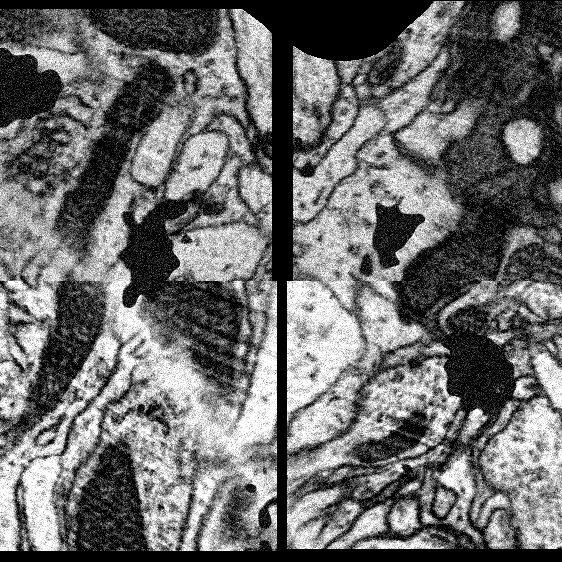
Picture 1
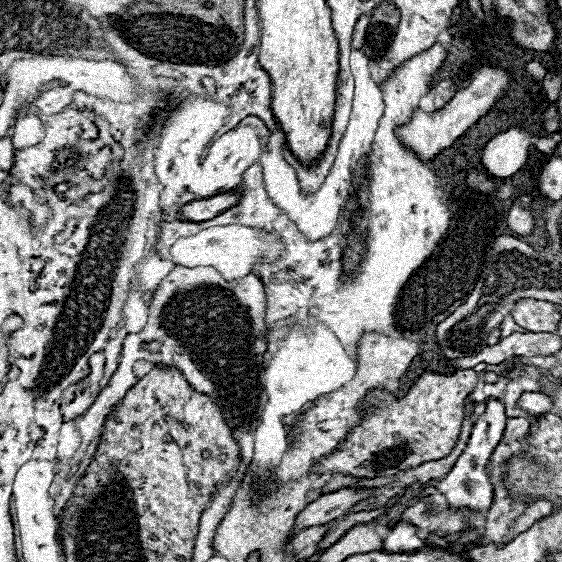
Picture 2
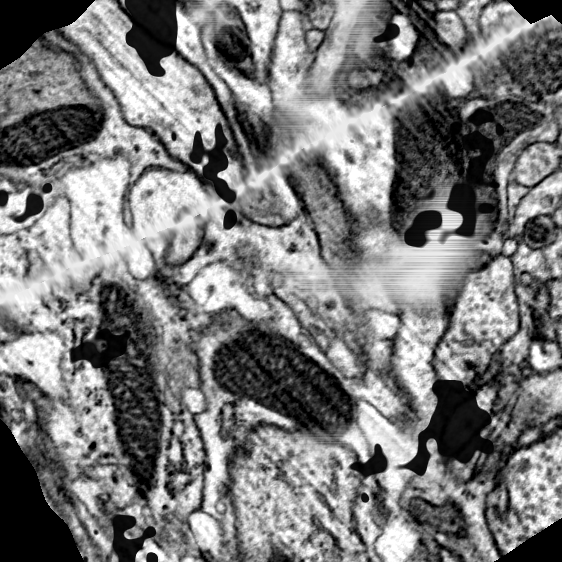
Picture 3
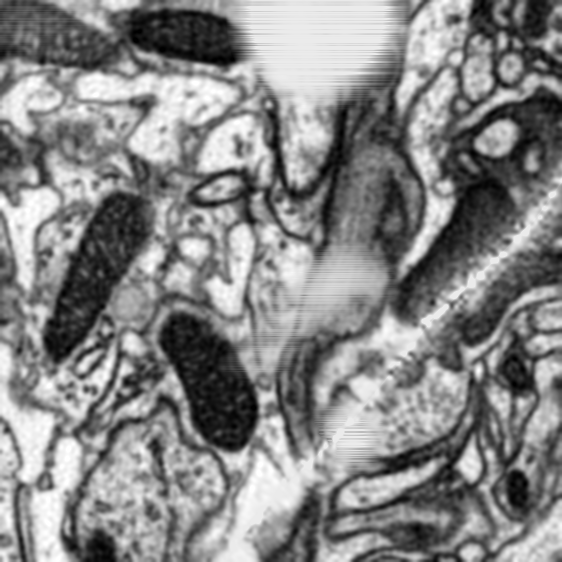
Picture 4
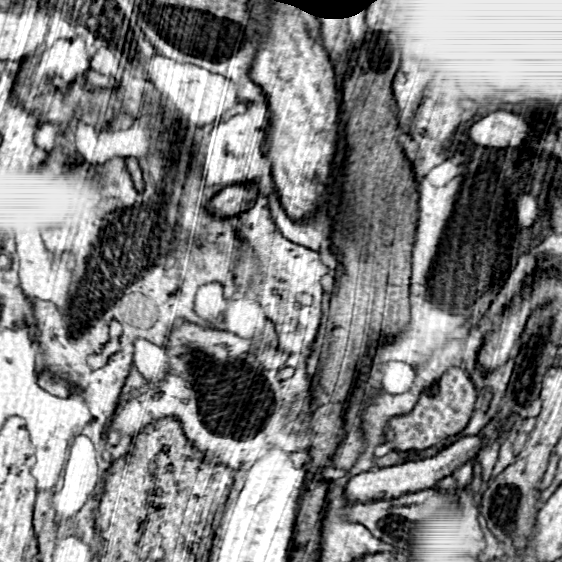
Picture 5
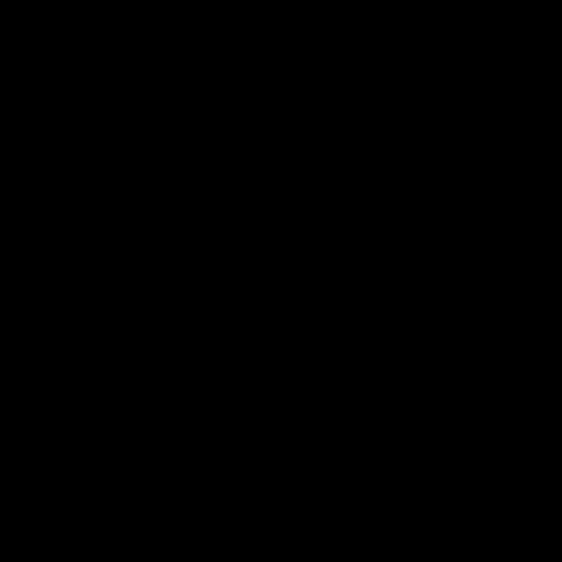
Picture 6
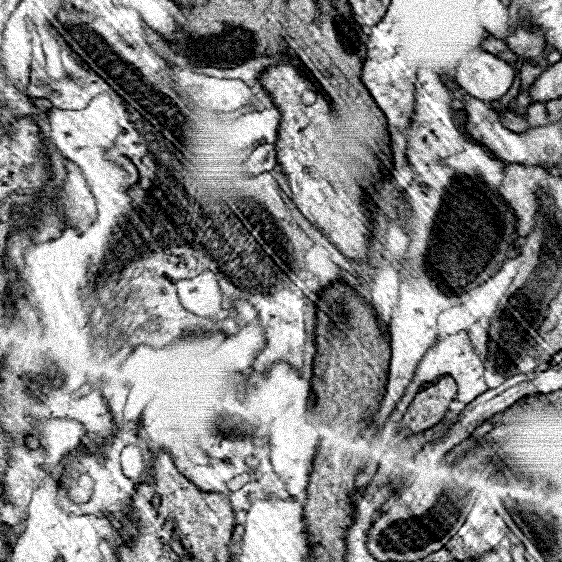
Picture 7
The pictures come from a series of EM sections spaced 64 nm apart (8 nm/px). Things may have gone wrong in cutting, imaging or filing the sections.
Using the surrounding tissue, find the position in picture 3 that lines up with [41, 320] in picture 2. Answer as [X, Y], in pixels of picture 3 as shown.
[104, 452]

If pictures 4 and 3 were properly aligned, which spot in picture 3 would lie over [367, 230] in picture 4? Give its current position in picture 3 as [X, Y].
[333, 182]

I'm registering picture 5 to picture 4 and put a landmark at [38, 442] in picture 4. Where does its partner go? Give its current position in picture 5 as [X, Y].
[53, 437]

